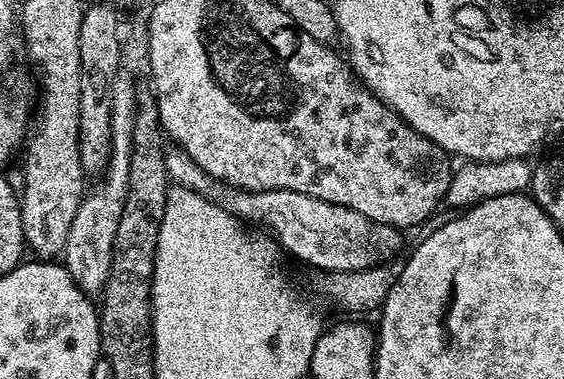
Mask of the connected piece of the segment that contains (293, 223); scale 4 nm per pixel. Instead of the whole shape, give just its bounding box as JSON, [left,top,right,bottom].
[166,147,404,273]

